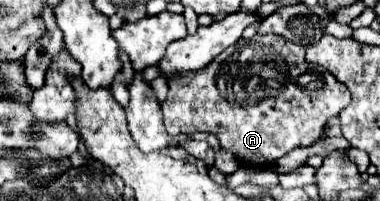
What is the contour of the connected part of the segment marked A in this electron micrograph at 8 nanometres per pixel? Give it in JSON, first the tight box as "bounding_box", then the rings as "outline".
{"bounding_box":[162,34,350,168],"outline":[[[256,34],[250,40],[240,38],[236,46],[224,50],[204,70],[170,78],[168,86],[170,92],[162,104],[162,112],[164,126],[170,136],[194,132],[216,134],[224,150],[230,150],[240,162],[248,162],[258,168],[270,168],[270,164],[294,148],[310,146],[324,134],[326,122],[350,104],[348,88],[342,82],[338,82],[328,70],[308,64],[304,60],[304,48],[278,34]]]}

